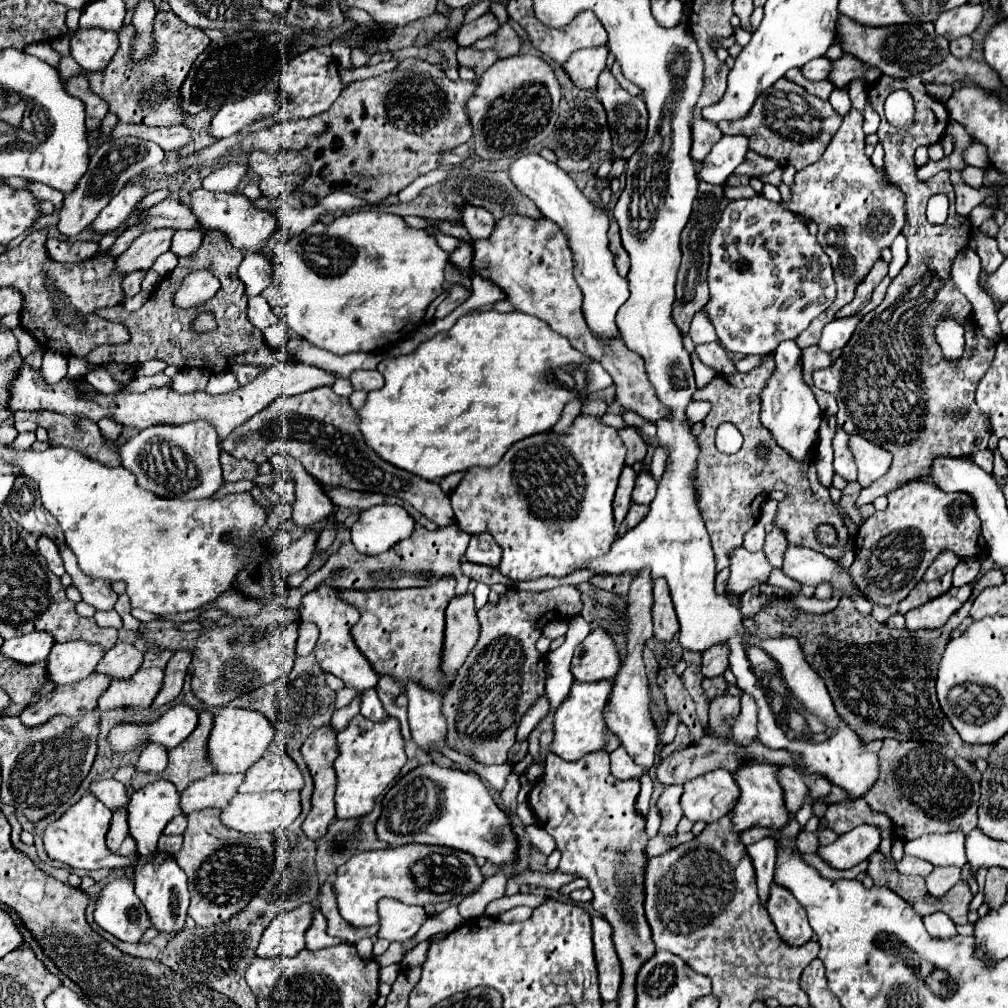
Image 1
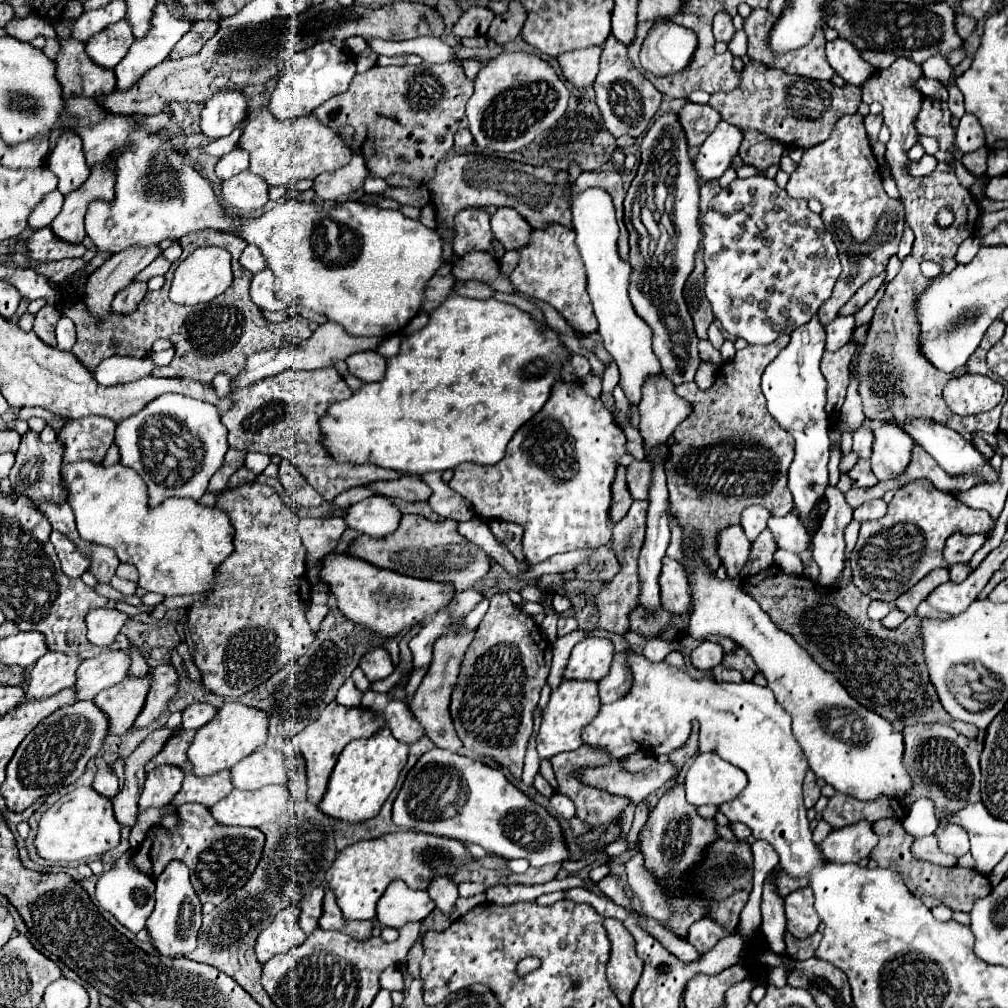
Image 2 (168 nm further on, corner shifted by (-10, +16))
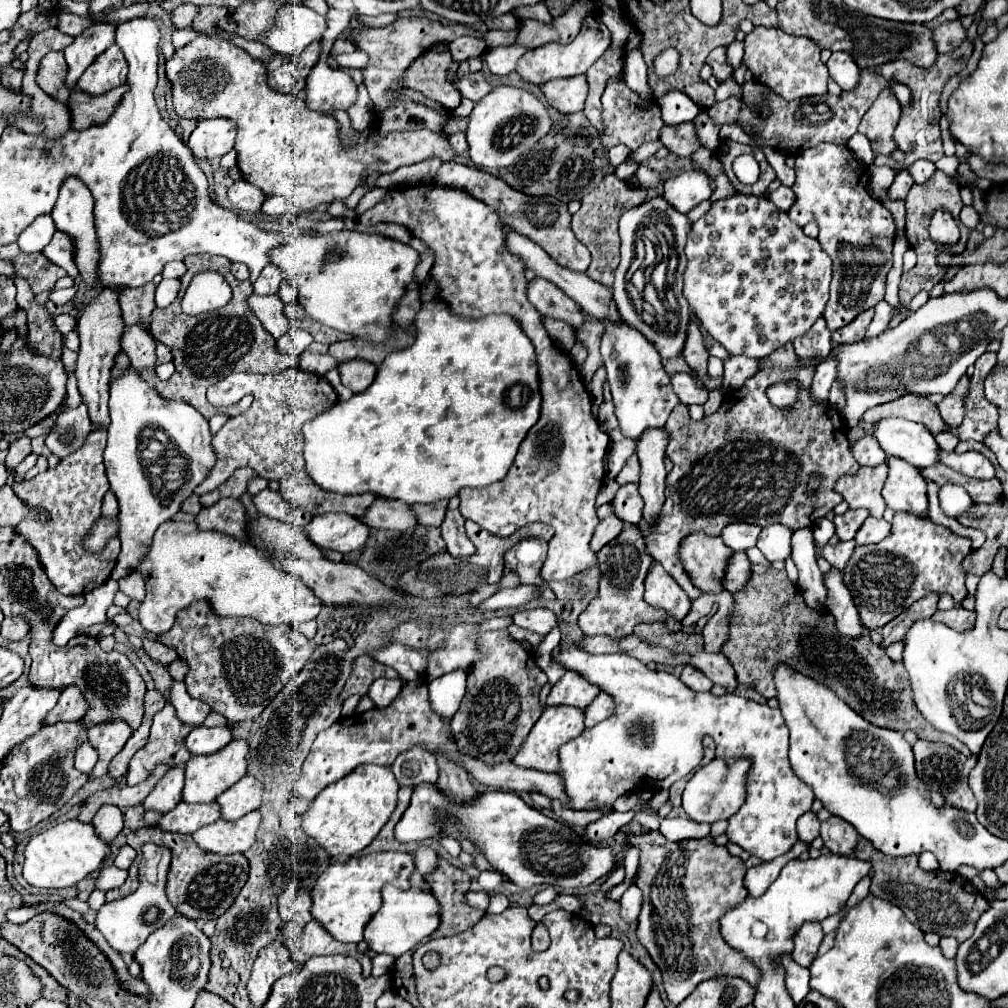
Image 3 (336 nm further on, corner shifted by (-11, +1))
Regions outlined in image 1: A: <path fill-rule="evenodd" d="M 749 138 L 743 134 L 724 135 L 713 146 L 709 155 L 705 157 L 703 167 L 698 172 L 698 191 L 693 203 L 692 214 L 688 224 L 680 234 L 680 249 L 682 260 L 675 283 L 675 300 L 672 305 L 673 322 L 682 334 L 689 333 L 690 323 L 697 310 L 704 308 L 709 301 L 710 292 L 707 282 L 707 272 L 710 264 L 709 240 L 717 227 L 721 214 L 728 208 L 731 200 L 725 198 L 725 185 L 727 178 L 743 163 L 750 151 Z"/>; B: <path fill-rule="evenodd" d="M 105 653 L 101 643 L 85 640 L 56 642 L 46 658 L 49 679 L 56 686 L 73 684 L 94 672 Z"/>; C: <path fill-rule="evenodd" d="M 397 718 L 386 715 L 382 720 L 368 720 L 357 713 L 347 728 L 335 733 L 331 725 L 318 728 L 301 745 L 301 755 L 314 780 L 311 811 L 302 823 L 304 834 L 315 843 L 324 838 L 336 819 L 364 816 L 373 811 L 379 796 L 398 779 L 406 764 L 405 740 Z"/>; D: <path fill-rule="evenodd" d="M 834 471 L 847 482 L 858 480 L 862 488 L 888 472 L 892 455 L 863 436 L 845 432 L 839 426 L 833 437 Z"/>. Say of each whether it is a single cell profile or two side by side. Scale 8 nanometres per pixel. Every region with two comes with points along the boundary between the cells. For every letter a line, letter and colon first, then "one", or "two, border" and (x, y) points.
A: two, border (699, 180), (702, 179), (710, 183), (724, 185)
B: one
C: two, border (336, 733), (337, 754), (333, 762), (336, 776), (335, 793), (333, 796), (336, 818)
D: two, border (850, 434), (847, 438), (847, 445), (857, 469), (858, 479)

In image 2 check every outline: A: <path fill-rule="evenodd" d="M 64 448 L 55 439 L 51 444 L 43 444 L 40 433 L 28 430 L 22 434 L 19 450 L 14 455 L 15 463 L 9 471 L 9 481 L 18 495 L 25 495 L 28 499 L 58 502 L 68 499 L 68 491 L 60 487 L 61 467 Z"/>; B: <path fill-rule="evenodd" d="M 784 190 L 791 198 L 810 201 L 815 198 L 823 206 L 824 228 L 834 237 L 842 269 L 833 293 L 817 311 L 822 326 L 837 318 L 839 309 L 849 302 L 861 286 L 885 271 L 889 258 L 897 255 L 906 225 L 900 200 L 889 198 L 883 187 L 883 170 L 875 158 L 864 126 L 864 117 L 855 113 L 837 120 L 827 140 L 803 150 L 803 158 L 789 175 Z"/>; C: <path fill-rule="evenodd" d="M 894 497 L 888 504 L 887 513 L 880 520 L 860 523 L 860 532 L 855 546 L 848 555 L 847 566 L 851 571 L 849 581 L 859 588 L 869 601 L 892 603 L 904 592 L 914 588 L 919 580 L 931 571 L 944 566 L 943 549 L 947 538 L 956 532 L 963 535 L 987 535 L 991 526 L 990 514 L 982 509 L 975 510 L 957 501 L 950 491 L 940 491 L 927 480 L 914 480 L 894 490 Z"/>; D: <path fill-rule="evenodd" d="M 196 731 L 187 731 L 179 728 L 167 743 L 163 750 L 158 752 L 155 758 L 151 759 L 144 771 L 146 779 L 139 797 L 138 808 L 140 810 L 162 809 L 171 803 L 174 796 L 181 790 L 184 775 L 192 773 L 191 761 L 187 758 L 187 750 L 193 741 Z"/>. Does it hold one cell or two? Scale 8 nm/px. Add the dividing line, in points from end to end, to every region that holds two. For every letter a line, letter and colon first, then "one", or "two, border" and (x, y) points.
A: one
B: one
C: one
D: two, border (146, 773), (154, 767), (170, 764), (178, 767), (184, 774)

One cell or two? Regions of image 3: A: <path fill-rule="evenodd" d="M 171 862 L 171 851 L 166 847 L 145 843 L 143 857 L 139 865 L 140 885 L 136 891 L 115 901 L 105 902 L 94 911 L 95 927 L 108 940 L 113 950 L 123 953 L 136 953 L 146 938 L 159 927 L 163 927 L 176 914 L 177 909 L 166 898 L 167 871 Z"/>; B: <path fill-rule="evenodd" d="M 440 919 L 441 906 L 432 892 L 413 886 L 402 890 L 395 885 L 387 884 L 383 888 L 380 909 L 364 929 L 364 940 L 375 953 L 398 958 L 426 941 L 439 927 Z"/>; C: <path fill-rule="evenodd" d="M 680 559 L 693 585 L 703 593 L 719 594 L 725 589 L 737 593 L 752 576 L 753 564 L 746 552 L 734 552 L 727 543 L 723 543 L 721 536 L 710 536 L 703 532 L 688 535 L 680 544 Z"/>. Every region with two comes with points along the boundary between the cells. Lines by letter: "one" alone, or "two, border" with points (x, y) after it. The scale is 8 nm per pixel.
A: one
B: one
C: two, border (734, 552), (725, 568), (722, 583), (725, 588)

